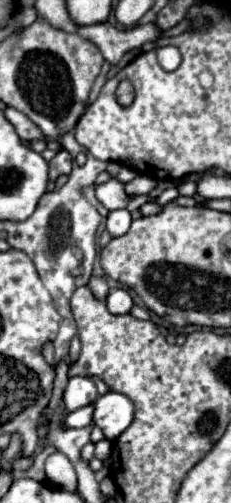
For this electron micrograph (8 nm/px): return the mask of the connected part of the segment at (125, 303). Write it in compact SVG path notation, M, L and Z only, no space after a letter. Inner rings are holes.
M112 288L106 296L106 304L112 314L128 314L134 302L132 302L132 296L124 288Z

